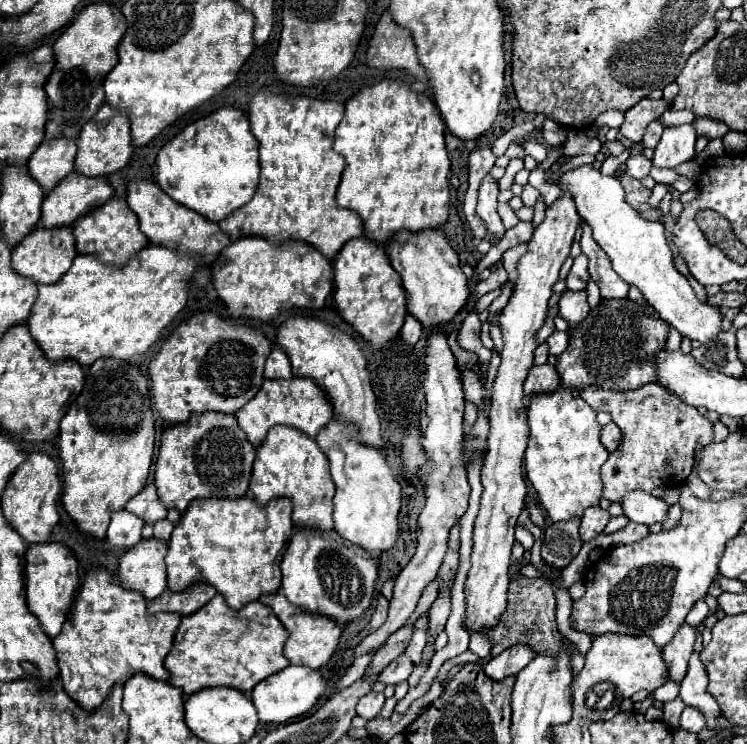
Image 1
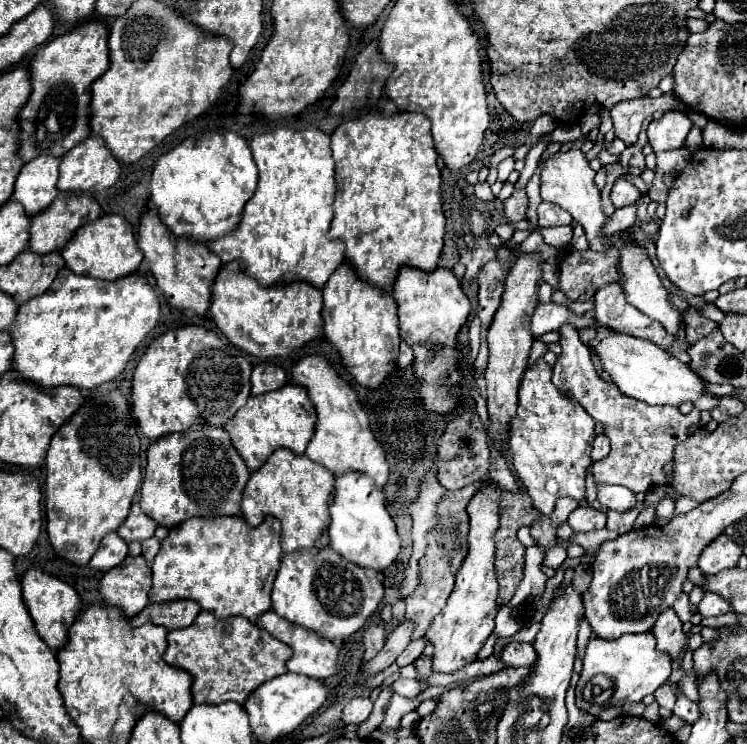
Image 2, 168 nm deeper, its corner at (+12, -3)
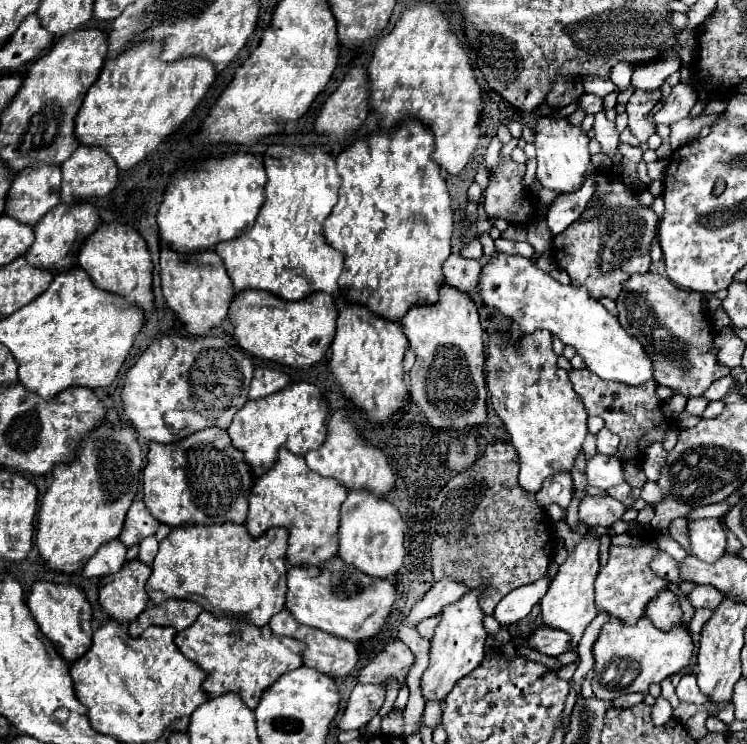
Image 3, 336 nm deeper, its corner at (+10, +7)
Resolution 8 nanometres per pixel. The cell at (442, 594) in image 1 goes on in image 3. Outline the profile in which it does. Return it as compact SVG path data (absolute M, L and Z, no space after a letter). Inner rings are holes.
M426 700L426 706L424 706L424 720L430 728L434 728L438 724L442 716L442 706L438 700Z

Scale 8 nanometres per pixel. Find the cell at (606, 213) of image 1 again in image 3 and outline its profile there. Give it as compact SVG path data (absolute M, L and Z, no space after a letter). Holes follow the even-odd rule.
M542 116L534 130L534 146L536 146L536 160L538 172L536 178L544 188L562 192L576 192L584 184L586 170L590 166L590 152L588 152L588 136L580 130L580 126L570 126L564 118L552 120Z

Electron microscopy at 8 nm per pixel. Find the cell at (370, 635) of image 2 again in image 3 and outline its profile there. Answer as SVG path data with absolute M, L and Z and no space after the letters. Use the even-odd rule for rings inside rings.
M394 640L378 652L368 666L364 666L358 674L358 684L384 684L388 676L396 676L400 686L404 684L406 672L414 664L414 654L400 640Z

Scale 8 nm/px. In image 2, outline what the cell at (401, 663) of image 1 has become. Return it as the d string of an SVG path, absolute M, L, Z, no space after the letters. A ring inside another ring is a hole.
M418 638L418 640L412 640L410 642L410 646L398 656L398 660L396 660L396 664L402 668L402 666L408 666L408 664L412 664L420 654L422 654L422 650L426 648L426 638Z

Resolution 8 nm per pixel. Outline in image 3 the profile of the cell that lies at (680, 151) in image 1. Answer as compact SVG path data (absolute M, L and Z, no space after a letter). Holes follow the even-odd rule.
M680 82L672 88L672 94L664 102L664 106L656 112L654 120L656 120L656 124L672 126L674 122L690 116L690 110L694 104L696 104L696 94L694 94L692 86Z

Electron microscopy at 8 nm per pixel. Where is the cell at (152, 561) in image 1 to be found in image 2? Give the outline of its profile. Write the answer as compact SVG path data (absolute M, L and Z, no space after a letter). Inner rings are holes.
M128 556L120 566L108 570L98 584L106 606L118 606L126 618L146 608L150 588L152 572L144 556Z

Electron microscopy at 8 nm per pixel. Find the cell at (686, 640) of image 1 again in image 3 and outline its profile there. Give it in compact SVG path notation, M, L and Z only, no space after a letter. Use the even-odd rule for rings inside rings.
M662 590L662 594L658 594L658 598L654 598L654 602L646 608L646 616L662 632L678 626L682 622L682 608L676 594L670 590Z

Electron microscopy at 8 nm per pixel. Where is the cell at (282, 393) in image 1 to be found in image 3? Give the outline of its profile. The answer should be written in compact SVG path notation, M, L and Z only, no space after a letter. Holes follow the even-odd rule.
M258 366L254 370L254 378L250 384L252 400L246 402L246 406L234 416L232 424L228 426L232 446L236 446L244 454L254 476L262 476L274 464L280 446L286 446L290 452L298 456L304 456L308 450L322 446L326 438L328 404L322 392L308 382L294 382L294 384L288 382L290 378L282 370L270 366Z

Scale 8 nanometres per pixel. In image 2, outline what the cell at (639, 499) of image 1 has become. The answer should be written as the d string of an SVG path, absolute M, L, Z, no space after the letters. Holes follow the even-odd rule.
M598 484L596 486L596 494L598 494L598 502L608 508L608 510L630 510L636 504L634 492L624 488L624 486L612 486L612 484Z

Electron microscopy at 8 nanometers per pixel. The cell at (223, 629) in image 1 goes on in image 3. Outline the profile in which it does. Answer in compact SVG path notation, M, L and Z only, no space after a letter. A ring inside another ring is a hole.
M202 612L196 622L190 624L190 628L176 634L174 642L186 658L194 660L202 670L208 672L208 679L202 684L208 698L216 698L226 692L238 692L244 704L252 710L258 704L262 690L266 690L270 682L278 680L278 676L284 672L302 666L300 652L304 642L296 638L278 638L268 626L258 628L254 622L240 616L216 618L210 612Z

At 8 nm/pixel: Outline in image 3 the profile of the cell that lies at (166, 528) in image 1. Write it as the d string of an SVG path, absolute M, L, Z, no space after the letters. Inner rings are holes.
M148 536L148 538L144 538L142 542L140 542L140 554L138 554L138 560L142 560L144 564L152 564L152 560L154 560L154 556L156 556L156 552L158 552L158 540L154 538L154 536Z

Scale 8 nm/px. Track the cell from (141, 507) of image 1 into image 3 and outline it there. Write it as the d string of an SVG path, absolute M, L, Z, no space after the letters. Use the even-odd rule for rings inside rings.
M134 500L132 506L130 506L130 510L128 510L128 514L126 514L126 522L124 522L120 540L126 546L138 544L146 536L156 534L158 526L160 526L160 522L146 510L144 502L142 500Z

